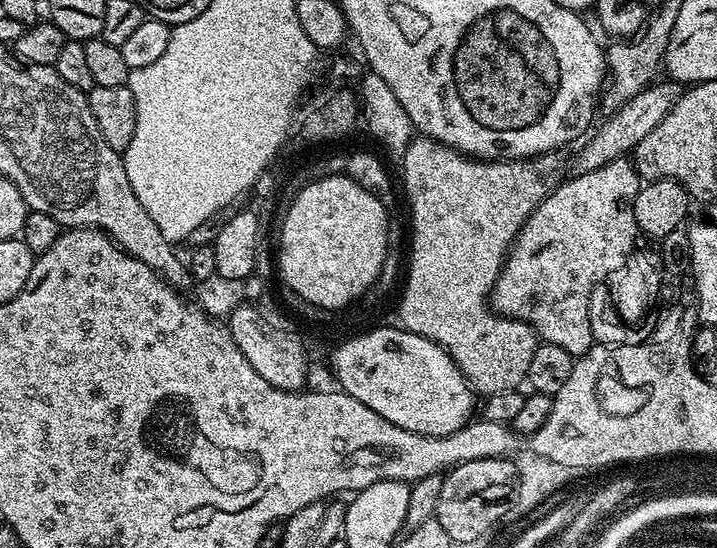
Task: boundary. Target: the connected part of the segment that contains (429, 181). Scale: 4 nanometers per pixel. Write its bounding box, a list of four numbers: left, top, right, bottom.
[399,135,561,398]

